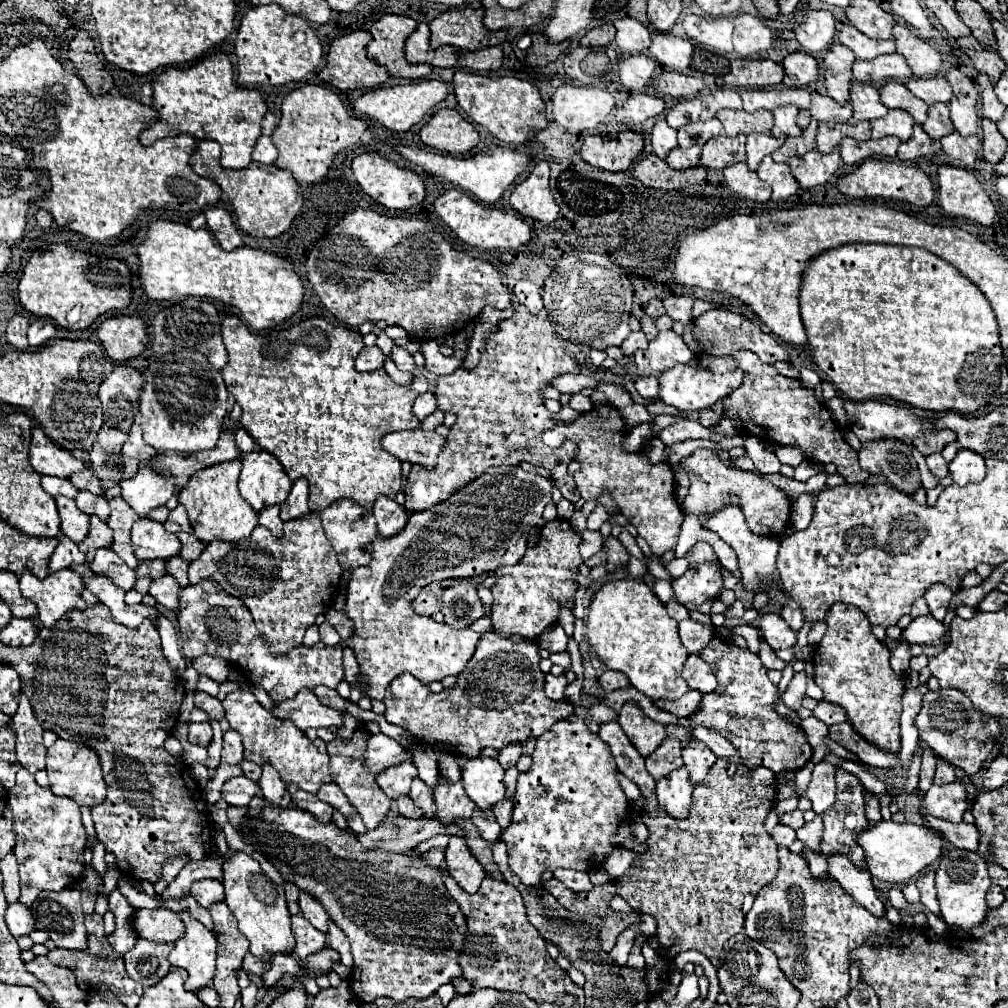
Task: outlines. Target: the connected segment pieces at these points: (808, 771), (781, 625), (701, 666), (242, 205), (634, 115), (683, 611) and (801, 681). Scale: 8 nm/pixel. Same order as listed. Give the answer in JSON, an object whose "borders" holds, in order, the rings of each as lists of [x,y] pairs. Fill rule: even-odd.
{"borders":[[[[810,760],[804,768],[797,770],[796,772],[796,787],[794,787],[794,793],[798,797],[804,797],[804,791],[806,791],[807,786],[810,782],[812,771],[814,770],[815,764]]],[[[766,613],[766,615],[760,619],[760,629],[764,631],[764,639],[768,641],[768,645],[770,645],[774,651],[796,645],[798,633],[792,631],[778,613]]],[[[688,655],[682,677],[688,681],[690,689],[696,689],[700,693],[712,693],[718,685],[716,677],[712,675],[712,669],[700,659],[700,655]]],[[[198,141],[196,153],[192,155],[190,165],[198,175],[212,179],[222,187],[222,191],[230,197],[234,205],[238,225],[242,227],[242,231],[246,231],[252,237],[272,239],[286,233],[294,217],[302,211],[304,197],[302,197],[300,185],[296,183],[292,173],[286,169],[278,169],[274,165],[262,165],[256,161],[252,161],[248,169],[240,169],[240,171],[224,169],[220,165],[220,145],[216,141]]],[[[636,93],[630,95],[626,99],[626,103],[616,111],[616,121],[624,123],[624,125],[640,125],[642,121],[650,119],[650,117],[658,117],[662,115],[666,109],[664,101],[656,95],[648,95],[648,93]]],[[[674,599],[666,603],[666,609],[668,609],[668,615],[670,615],[672,619],[676,619],[676,621],[682,621],[682,619],[686,619],[686,617],[688,617],[688,609],[686,609],[684,605],[676,603]]],[[[804,671],[794,673],[794,677],[790,679],[790,683],[788,683],[788,687],[786,687],[784,695],[782,695],[782,701],[784,701],[790,709],[798,711],[798,709],[802,707],[804,691],[806,691],[806,673],[804,673]]]]}

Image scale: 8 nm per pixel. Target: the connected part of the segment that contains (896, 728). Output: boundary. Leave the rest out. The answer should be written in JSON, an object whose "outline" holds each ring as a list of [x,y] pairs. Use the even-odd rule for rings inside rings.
{"outline":[[[834,603],[828,609],[826,615],[826,635],[824,639],[816,645],[814,655],[812,655],[812,663],[814,663],[814,683],[822,689],[824,693],[824,701],[840,705],[846,715],[848,715],[848,723],[860,731],[860,735],[890,753],[898,753],[900,751],[900,713],[902,713],[902,693],[904,693],[904,681],[892,671],[890,667],[890,651],[872,635],[870,631],[870,621],[862,615],[862,611],[858,611],[852,605],[844,605],[844,603]]]}

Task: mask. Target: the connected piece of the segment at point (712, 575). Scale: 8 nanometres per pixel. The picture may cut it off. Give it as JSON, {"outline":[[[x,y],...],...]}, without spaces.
{"outline":[[[698,563],[672,583],[674,595],[680,601],[702,605],[708,599],[718,599],[722,591],[722,571],[718,563]]]}

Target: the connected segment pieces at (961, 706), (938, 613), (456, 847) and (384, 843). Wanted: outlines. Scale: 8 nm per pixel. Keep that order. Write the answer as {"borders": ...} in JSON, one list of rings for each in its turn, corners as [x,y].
{"borders":[[[[956,689],[928,691],[922,699],[922,709],[916,717],[916,727],[920,731],[920,739],[930,749],[934,749],[938,757],[946,759],[954,767],[960,767],[966,775],[974,775],[984,767],[984,761],[1002,737],[1002,727],[998,719],[978,711],[972,701]]],[[[936,583],[936,585],[928,587],[928,593],[924,593],[924,599],[930,607],[930,615],[936,617],[936,619],[944,619],[948,603],[952,599],[952,591],[946,585]]],[[[450,837],[448,847],[444,851],[444,859],[448,875],[452,875],[464,891],[476,893],[486,873],[480,867],[480,863],[476,863],[462,837]]],[[[400,815],[386,817],[384,823],[364,835],[356,835],[364,849],[386,849],[392,853],[406,853],[418,843],[434,835],[462,835],[456,825],[442,825],[438,819],[404,819]]]]}

